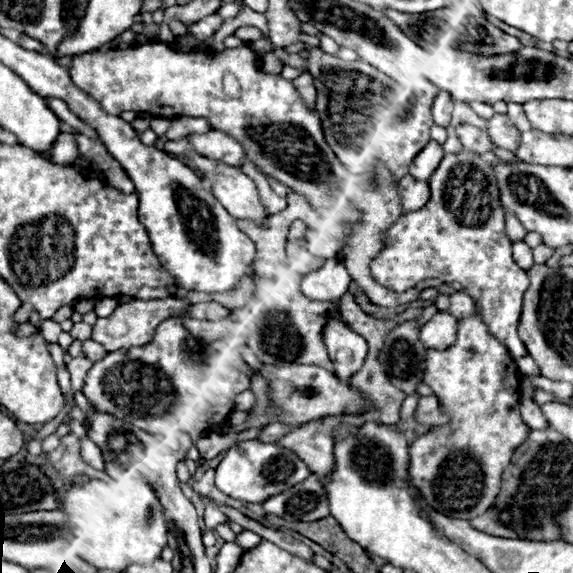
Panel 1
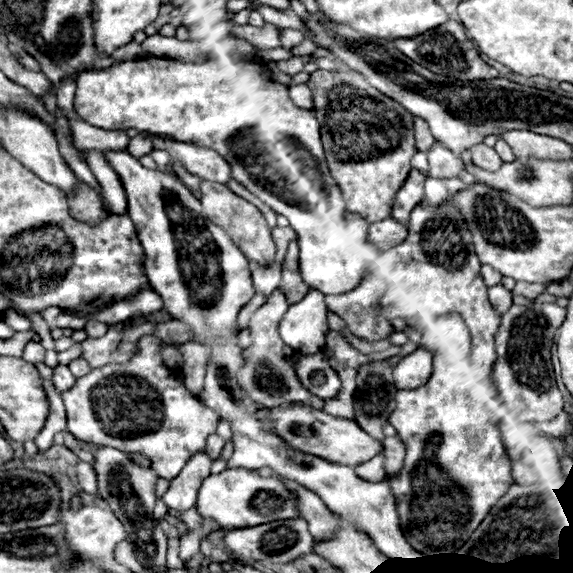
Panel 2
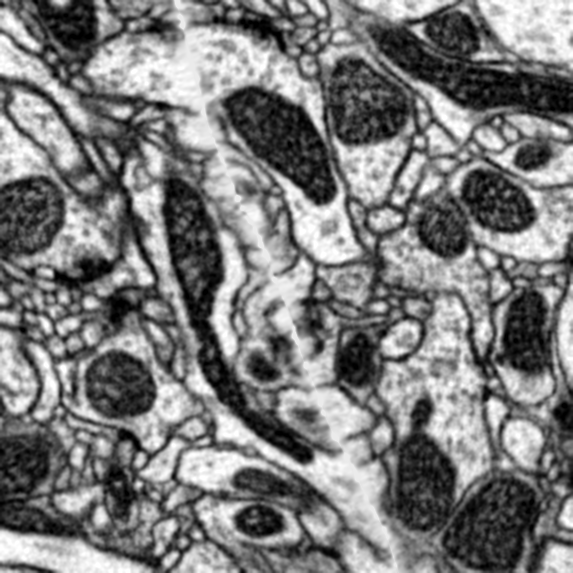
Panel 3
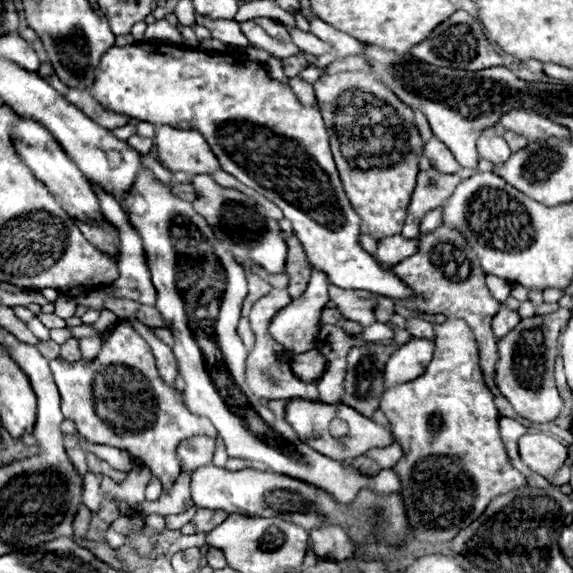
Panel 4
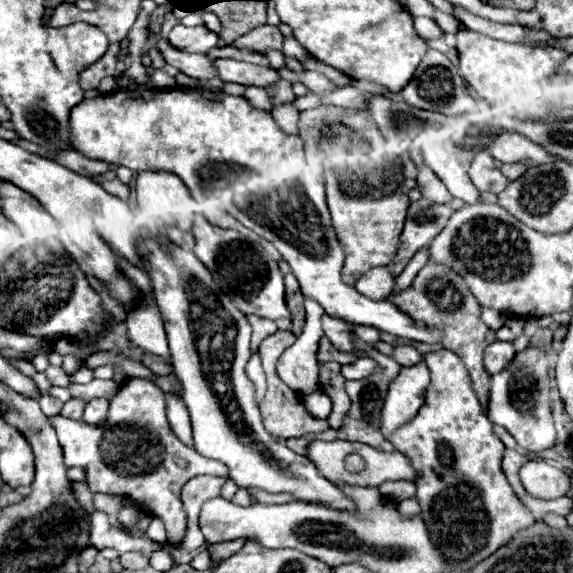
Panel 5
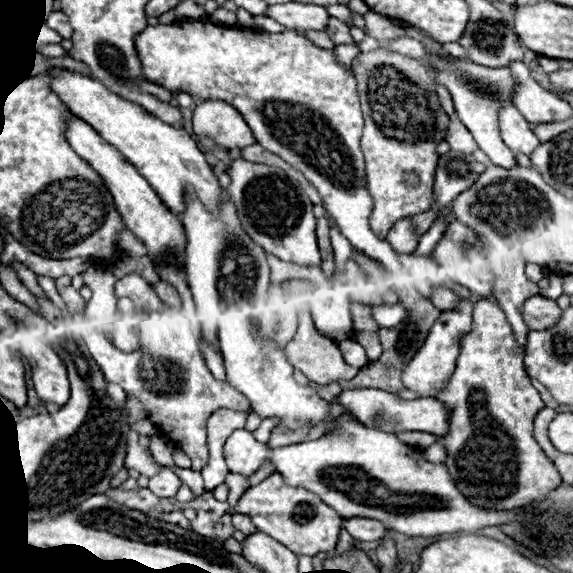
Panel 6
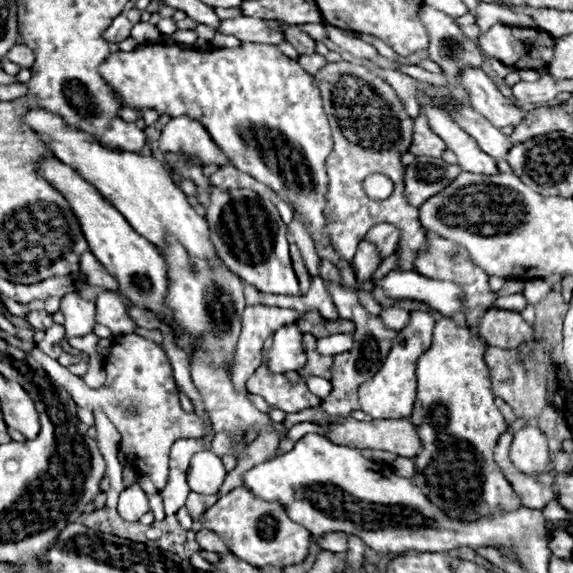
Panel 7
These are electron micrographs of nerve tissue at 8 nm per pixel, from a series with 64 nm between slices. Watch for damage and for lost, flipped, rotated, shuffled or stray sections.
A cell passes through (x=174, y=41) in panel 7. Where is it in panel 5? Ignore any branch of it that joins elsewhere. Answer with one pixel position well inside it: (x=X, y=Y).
(x=159, y=79)

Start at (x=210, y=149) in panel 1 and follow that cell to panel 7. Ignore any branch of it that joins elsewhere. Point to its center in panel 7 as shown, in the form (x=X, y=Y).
(x=184, y=136)

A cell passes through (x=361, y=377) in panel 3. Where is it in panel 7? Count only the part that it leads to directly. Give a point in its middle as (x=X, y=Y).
(x=352, y=370)

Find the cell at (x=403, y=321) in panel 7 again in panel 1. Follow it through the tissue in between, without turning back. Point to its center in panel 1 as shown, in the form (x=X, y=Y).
(x=462, y=306)

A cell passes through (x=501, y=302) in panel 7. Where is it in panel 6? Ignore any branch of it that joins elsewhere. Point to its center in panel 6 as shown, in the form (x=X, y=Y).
(x=555, y=292)

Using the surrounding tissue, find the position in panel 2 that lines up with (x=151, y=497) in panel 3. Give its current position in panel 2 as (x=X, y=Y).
(x=174, y=525)

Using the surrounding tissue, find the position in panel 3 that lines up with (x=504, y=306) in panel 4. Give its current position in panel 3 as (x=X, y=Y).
(x=497, y=279)

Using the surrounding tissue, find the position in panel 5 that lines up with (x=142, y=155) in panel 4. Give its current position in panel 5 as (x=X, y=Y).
(x=122, y=207)

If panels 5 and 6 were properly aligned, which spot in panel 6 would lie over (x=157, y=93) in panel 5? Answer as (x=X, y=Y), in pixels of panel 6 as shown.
(x=220, y=29)

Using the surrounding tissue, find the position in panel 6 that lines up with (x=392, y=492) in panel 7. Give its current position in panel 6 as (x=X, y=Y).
(x=427, y=476)

